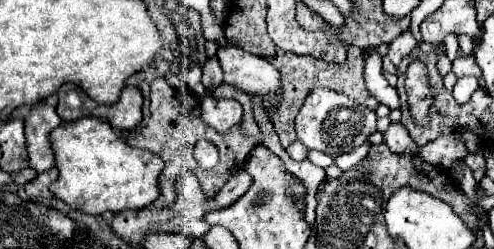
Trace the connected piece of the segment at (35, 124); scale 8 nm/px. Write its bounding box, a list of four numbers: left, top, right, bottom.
[23,104,61,174]

